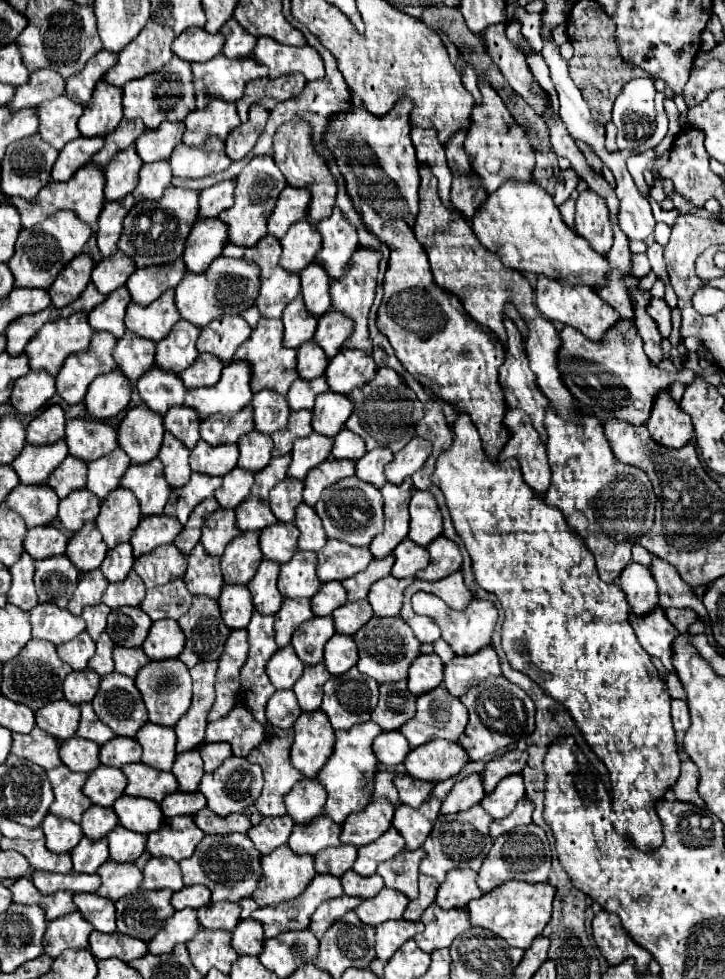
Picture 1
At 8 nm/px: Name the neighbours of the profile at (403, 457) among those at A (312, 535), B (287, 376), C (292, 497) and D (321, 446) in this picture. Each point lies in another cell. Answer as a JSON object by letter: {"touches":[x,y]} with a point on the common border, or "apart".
{"A":"apart","B":"apart","C":"apart","D":"apart"}

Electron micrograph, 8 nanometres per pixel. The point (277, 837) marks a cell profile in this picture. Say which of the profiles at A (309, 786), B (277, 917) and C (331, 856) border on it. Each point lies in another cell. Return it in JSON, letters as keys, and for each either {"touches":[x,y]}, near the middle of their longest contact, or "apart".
{"A":{"touches":[291,817]},"B":"apart","C":"apart"}

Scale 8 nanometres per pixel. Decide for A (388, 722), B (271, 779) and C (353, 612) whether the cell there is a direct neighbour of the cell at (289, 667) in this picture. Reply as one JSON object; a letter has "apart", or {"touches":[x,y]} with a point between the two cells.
{"A":"apart","B":"apart","C":"apart"}

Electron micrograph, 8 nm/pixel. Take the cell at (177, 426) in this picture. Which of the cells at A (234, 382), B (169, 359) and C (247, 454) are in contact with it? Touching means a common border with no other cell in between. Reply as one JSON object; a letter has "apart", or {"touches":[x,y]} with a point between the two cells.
{"A":{"touches":[194,410]},"B":"apart","C":"apart"}

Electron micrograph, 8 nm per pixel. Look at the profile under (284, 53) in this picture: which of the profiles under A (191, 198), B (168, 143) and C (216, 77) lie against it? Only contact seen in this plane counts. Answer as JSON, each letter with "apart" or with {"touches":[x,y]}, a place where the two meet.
{"A":"apart","B":"apart","C":{"touches":[261,63]}}

